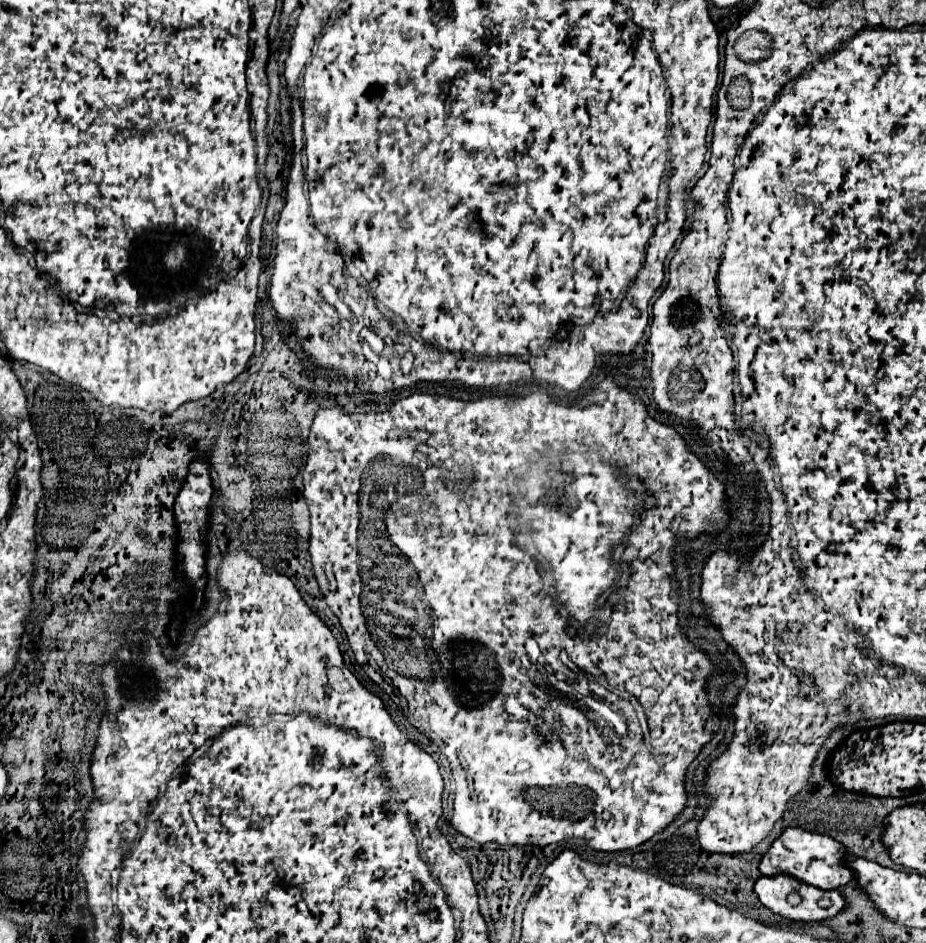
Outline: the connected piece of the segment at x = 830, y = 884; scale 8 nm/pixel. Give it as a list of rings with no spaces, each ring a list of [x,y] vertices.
[[[785,828],[781,836],[775,838],[767,854],[761,858],[759,872],[765,876],[789,874],[803,884],[809,884],[821,890],[835,890],[853,880],[853,872],[843,862],[845,852],[847,852],[845,846],[829,838],[827,834],[815,834],[801,828]]]

